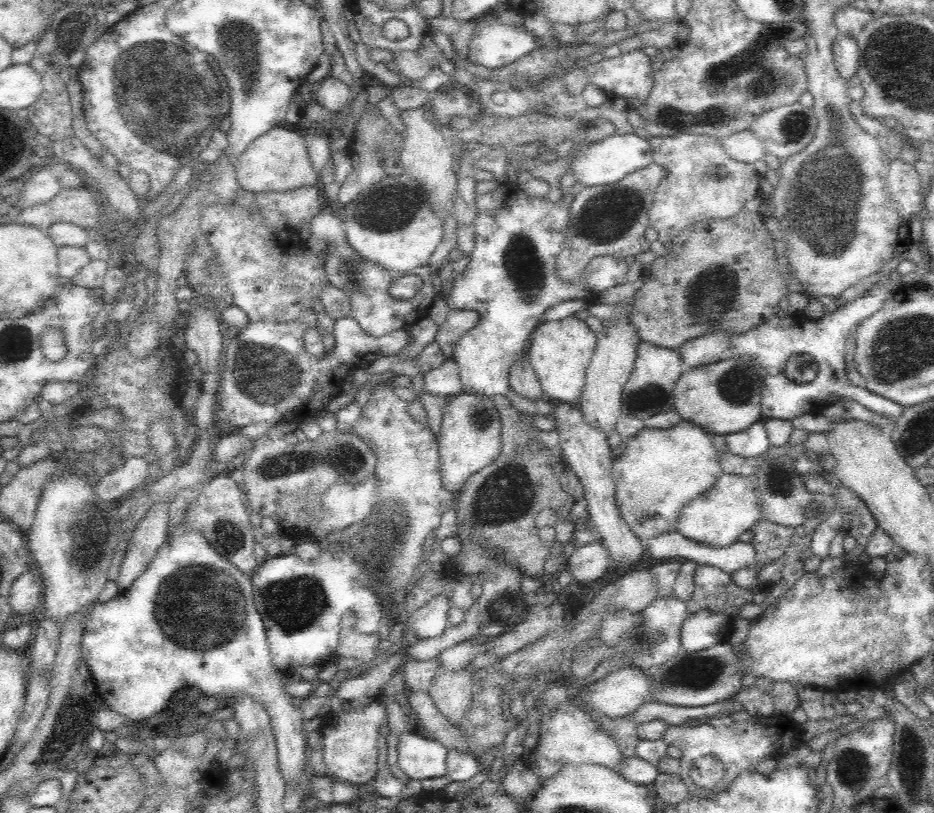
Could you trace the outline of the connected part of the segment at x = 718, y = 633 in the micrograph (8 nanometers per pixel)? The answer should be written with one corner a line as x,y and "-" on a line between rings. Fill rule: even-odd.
710,609
689,614
681,626
681,646
689,653
728,643
734,617

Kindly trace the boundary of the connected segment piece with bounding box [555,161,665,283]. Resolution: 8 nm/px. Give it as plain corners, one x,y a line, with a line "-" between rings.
652,161
648,166
625,174
618,182
607,185
585,186
578,194
567,200
570,208
568,228
562,243
562,250
556,259
556,271
564,281
574,282
577,276
587,268
595,256
612,255
626,259
636,257
649,250
650,243
644,234
649,226
649,211
653,204
653,196
665,170

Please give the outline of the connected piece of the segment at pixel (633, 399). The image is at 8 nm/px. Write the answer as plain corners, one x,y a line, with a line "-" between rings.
641,341
638,344
635,364
628,382
624,384
622,394
622,415
636,416
642,421
647,420
650,416
658,412
666,412
674,407
674,397
672,392
675,382
680,378
682,372
682,361
678,351
654,346
647,342

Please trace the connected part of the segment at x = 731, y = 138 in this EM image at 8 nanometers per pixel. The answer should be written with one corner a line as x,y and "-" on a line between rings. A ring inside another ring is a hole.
749,128
716,139
718,144
721,142
728,156
734,160
753,164
756,160
763,160
766,156
763,142
756,138

